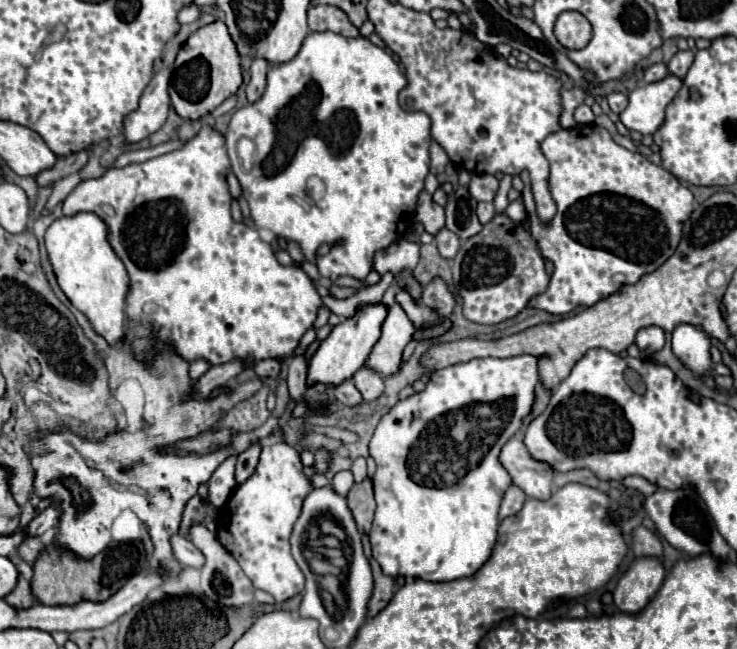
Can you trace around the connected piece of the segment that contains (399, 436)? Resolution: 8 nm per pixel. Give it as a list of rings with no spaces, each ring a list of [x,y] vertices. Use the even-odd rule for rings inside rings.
[[[514,356],[514,358],[474,358],[466,364],[454,364],[440,370],[434,370],[430,374],[430,380],[426,382],[426,390],[420,394],[414,394],[406,400],[400,400],[378,424],[372,440],[370,440],[370,456],[376,460],[376,474],[372,478],[374,484],[374,498],[376,498],[376,514],[370,530],[370,544],[372,544],[372,556],[380,564],[382,572],[386,576],[406,576],[406,578],[420,578],[426,582],[450,582],[458,578],[472,576],[488,558],[496,542],[496,530],[498,530],[498,508],[502,494],[512,484],[512,478],[498,462],[500,448],[508,442],[508,438],[514,436],[514,432],[520,428],[522,418],[530,412],[532,398],[534,398],[534,386],[538,384],[538,370],[536,370],[536,358],[534,356]]]

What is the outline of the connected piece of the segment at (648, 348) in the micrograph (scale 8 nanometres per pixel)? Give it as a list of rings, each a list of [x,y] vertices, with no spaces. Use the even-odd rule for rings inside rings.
[[[656,326],[642,328],[636,334],[636,346],[640,348],[640,352],[646,352],[648,356],[654,356],[664,346],[664,332]]]

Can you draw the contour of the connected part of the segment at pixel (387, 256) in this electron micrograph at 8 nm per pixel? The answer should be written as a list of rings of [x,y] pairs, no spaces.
[[[400,238],[396,244],[390,244],[388,248],[376,252],[374,270],[378,274],[386,274],[386,272],[398,274],[402,270],[412,270],[418,264],[418,260],[414,260],[414,258],[418,258],[416,254],[420,254],[420,252],[414,246],[414,242]]]

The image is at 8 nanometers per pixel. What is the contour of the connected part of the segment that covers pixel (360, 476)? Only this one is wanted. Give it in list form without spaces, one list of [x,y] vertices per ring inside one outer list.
[[[356,458],[354,464],[352,464],[352,468],[350,468],[350,472],[354,474],[354,482],[356,484],[362,482],[362,480],[366,480],[366,460],[364,458]]]

